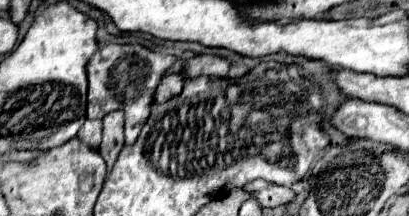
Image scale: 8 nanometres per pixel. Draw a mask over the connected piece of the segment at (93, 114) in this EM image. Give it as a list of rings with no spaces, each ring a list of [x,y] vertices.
[[[103,44],[87,62],[87,80],[89,80],[89,96],[87,96],[87,118],[103,118],[109,112],[121,110],[125,112],[125,142],[133,144],[149,118],[149,110],[153,106],[153,96],[159,80],[165,72],[177,62],[171,54],[153,52],[151,48],[139,44]]]

